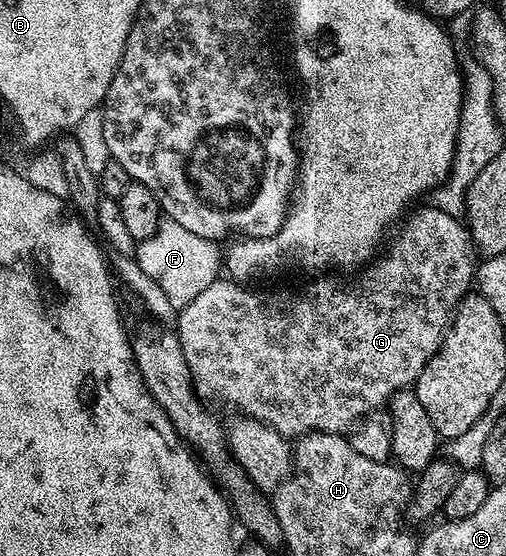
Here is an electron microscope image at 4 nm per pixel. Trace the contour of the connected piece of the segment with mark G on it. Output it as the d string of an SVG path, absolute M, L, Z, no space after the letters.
M434 207L418 209L416 208L398 226L397 232L390 238L390 241L392 240L391 246L389 246L389 241L386 248L360 272L364 273L352 285L338 285L335 281L315 281L304 293L290 293L289 290L283 289L279 294L275 294L258 293L255 289L247 289L251 287L238 281L218 279L197 295L188 306L178 310L177 336L185 363L189 367L189 375L195 388L195 394L199 396L199 400L204 403L220 401L221 404L236 409L236 414L251 417L254 421L260 421L273 427L283 437L298 439L304 433L311 432L346 434L348 431L354 430L363 418L378 414L379 408L382 405L384 408L390 402L393 394L414 386L425 363L429 363L429 359L442 345L444 334L455 316L456 309L459 308L460 301L468 296L470 289L467 288L470 285L472 288L477 277L477 261L476 258L471 258L473 242L468 226L460 218L449 215L440 209Z

